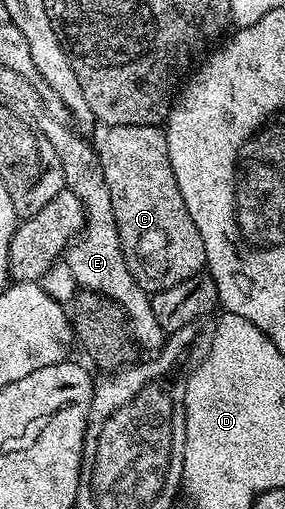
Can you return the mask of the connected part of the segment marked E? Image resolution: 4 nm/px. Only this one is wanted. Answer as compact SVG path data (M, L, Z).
M47 120L44 125L44 132L48 140L58 149L60 163L64 167L66 176L66 189L78 196L84 206L84 224L80 236L71 244L64 254L64 265L72 271L72 279L76 279L79 290L90 289L93 293L99 293L117 301L123 311L126 312L126 319L130 326L130 336L134 338L135 346L146 349L161 350L164 344L164 331L160 323L156 323L156 315L152 312L151 294L136 283L132 271L128 271L128 263L124 259L124 251L120 247L120 235L116 227L116 219L112 211L112 195L108 195L108 187L104 183L104 171L102 170L102 158L90 147L89 143L80 137L73 137L66 130L67 126L61 121Z

